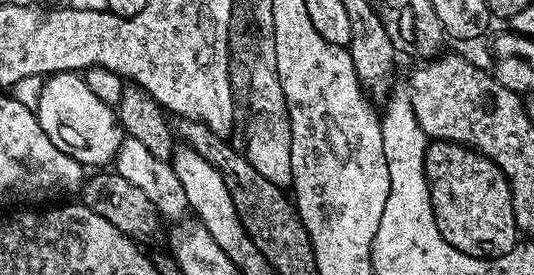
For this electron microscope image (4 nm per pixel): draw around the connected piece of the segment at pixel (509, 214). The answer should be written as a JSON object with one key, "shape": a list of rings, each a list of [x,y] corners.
{"shape":[[[432,140],[423,160],[427,184],[431,187],[431,206],[441,235],[457,251],[465,251],[474,257],[500,257],[517,244],[517,230],[513,219],[513,199],[507,177],[487,157],[458,145],[455,141]]]}

